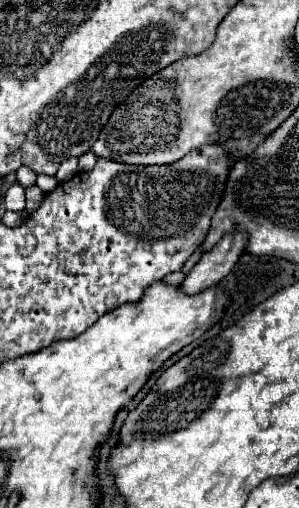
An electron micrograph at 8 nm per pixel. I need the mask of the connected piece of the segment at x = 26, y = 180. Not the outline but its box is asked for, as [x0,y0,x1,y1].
[16,166,36,188]

